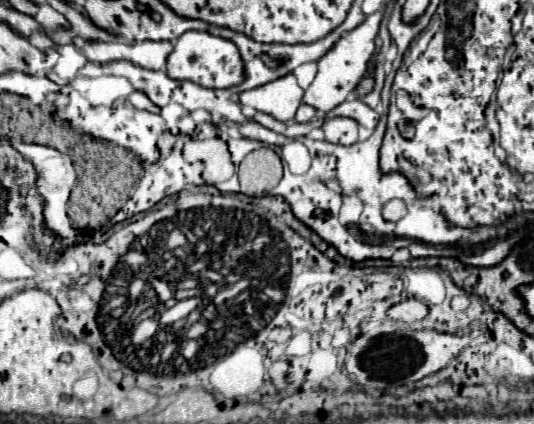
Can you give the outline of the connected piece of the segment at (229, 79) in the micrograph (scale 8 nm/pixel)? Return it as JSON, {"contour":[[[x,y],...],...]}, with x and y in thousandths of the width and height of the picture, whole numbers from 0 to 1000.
{"contour":[[[345,75],[315,132],[315,179],[326,189],[356,189],[382,208],[434,208],[453,193],[453,137],[438,99],[393,85],[390,75]]]}

